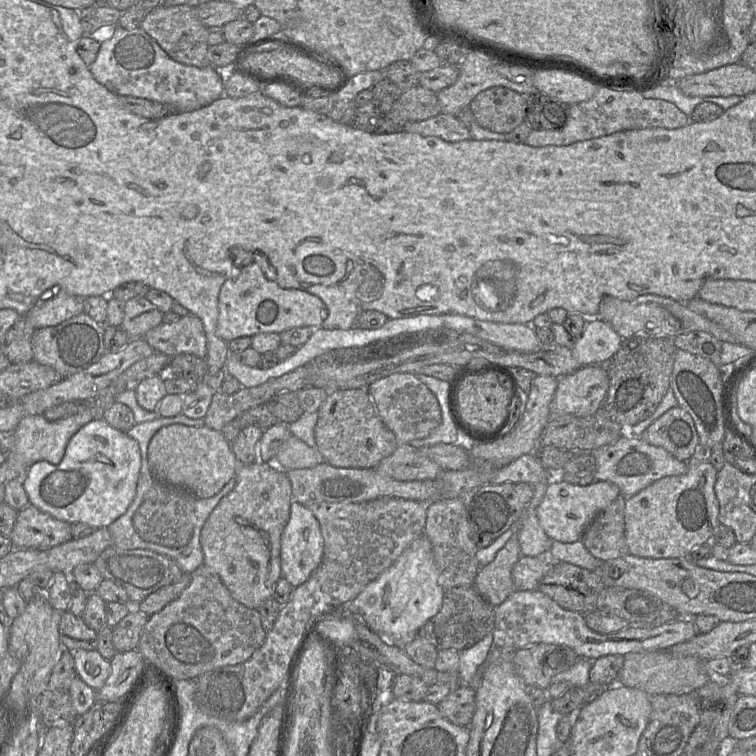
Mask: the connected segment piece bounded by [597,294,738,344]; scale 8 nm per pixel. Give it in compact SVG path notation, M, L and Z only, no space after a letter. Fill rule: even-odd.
M653 294L641 295L631 301L605 296L599 305L597 318L608 323L622 339L632 336L673 339L681 334L703 331L721 342L738 344L738 340L731 333L712 320L691 311L685 303Z

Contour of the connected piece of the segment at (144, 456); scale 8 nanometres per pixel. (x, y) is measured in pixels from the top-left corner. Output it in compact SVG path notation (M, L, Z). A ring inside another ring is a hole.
M183 413L174 417L158 416L154 420L136 423L126 433L137 441L140 449L141 460L143 463L149 465L148 462L148 446L153 435L163 426L171 424L183 424L192 427L205 426L203 419L191 419L183 415Z

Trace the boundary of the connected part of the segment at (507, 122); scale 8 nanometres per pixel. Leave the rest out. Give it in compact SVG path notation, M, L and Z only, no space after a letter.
M491 87L480 92L468 106L483 128L507 134L526 118L527 96L506 87Z

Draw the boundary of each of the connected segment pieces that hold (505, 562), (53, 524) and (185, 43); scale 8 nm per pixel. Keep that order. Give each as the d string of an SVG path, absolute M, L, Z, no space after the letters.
M514 533L494 560L478 570L474 587L494 607L515 591L512 570L521 556L518 534Z
M29 504L18 512L8 538L14 549L49 549L72 539L71 524Z
M161 4L146 14L140 28L153 38L174 61L198 68L210 65L208 59L208 28L200 22L196 7Z

